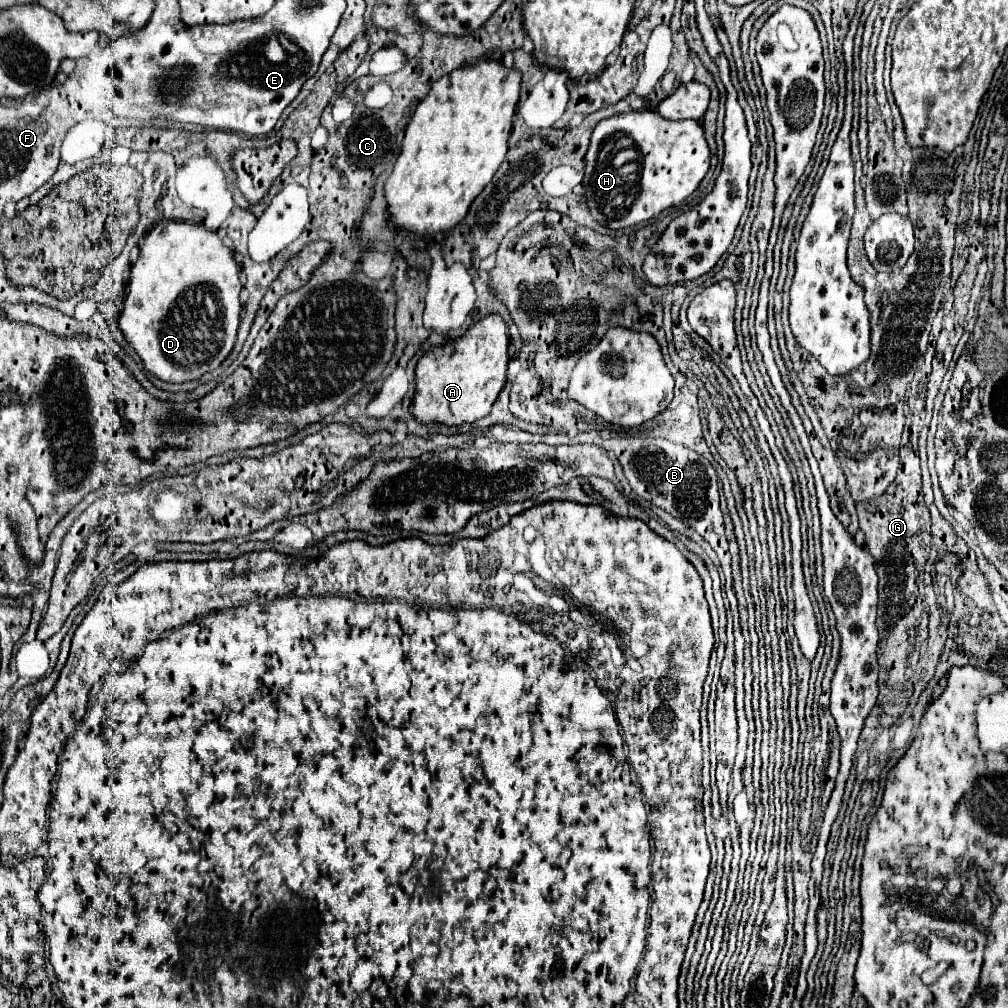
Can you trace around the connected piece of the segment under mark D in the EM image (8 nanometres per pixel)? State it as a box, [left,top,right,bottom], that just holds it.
[120,223,242,383]

